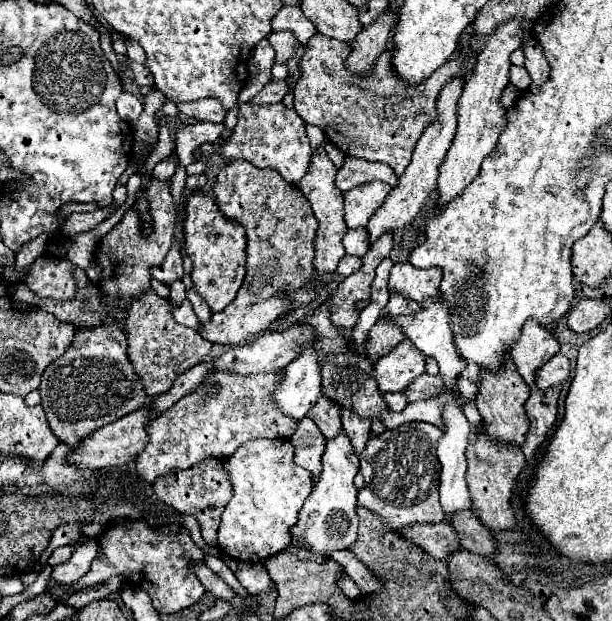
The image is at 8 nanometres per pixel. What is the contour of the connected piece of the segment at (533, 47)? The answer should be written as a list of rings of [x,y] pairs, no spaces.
[[[532,39],[530,45],[524,45],[524,53],[526,53],[526,65],[524,67],[528,69],[528,73],[532,77],[528,91],[538,91],[548,81],[548,73],[550,73],[548,63],[546,63],[546,59],[542,55],[542,47],[538,45],[536,39]]]

